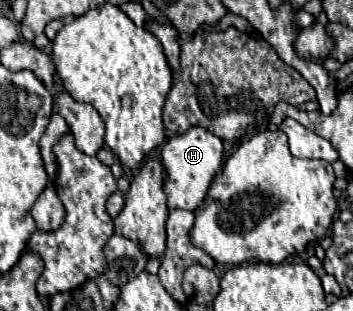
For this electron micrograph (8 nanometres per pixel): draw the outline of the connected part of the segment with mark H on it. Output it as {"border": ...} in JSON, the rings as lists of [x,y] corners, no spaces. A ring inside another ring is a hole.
{"border":[[[192,127],[184,135],[176,135],[166,141],[160,157],[162,157],[162,165],[166,169],[166,177],[168,177],[164,183],[164,191],[166,191],[170,209],[194,211],[202,203],[202,199],[210,187],[210,181],[222,167],[222,151],[224,151],[222,141],[202,127]]]}

